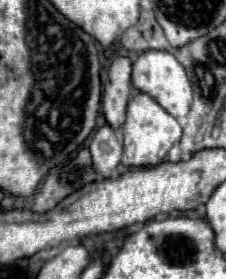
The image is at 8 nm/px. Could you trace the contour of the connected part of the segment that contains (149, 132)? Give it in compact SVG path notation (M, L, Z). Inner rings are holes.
M136 94L128 102L128 114L126 122L122 126L122 138L124 138L124 156L122 164L124 166L156 166L160 164L168 150L180 140L182 136L182 126L174 116L170 116L154 98L148 94Z

